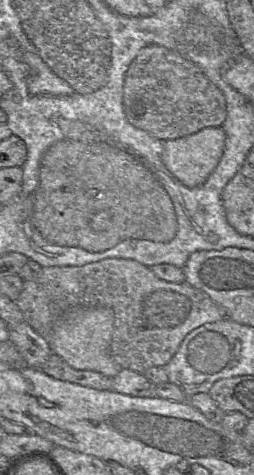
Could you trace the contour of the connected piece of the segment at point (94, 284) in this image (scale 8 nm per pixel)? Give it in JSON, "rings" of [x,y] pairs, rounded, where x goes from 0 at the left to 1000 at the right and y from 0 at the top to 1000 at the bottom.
{"rings":[[[437,543],[327,560],[165,562],[146,583],[94,592],[63,640],[106,678],[189,720],[197,703],[276,655],[425,646],[449,657],[449,695],[433,726],[449,760],[480,775],[563,785],[594,773],[650,771],[689,747],[720,714],[764,693],[886,669],[886,655],[811,617],[736,594],[657,594],[614,583],[591,564],[512,545]]]}

